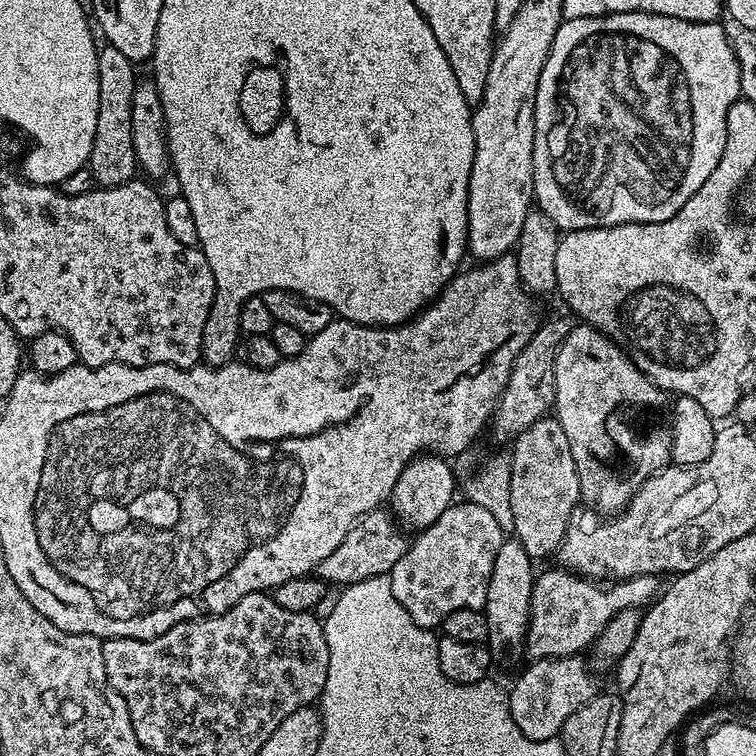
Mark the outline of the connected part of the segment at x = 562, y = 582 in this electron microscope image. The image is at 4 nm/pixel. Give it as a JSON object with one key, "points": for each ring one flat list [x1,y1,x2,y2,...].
{"points":[[559,566,535,577,530,594,528,634,526,649,532,660,549,660,559,656,575,656,583,648,591,649,602,630,618,614,627,608,643,609,657,595,657,577,635,576,629,580,597,582]]}

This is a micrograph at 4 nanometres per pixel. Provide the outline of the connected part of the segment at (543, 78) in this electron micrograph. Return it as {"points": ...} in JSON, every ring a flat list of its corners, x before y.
{"points":[[611,12,608,16,565,19,558,34,554,34,546,66,542,66,534,102,536,174,532,178,532,195,535,207,544,212,561,233,587,228,609,228,619,224,666,222,700,189,702,182,714,174,714,166,718,166,718,158,722,158,722,150,726,150,726,118,730,114,730,106,734,106,734,102,739,99,740,67,732,44,724,32,723,23,703,24,653,12]]}

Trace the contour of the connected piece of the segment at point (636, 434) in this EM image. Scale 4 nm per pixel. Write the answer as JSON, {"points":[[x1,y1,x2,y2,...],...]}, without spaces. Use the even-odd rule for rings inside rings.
{"points":[[580,322,566,334,556,351,554,398,554,419,562,426,566,439,570,441,570,454,574,454,574,466,578,470,581,501,601,514,623,512,645,480,672,459,672,430,665,413,664,416,660,413,663,408,665,411,669,403,669,393,649,380,619,344,603,336,597,328],[622,398,628,398,628,420,604,420,608,408]]}

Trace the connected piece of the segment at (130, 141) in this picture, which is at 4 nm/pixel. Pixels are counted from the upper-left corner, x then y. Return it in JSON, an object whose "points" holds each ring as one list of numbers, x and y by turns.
{"points":[[104,46,96,53,98,62,98,90,100,91,100,101,98,102,98,126,94,134,94,146,87,162,87,167,94,174,97,185,101,188,113,188,119,184,133,179,137,175,138,165,134,154,134,134,132,133,132,99,138,73,134,69,134,61,126,58,126,54,114,50,110,46]]}

